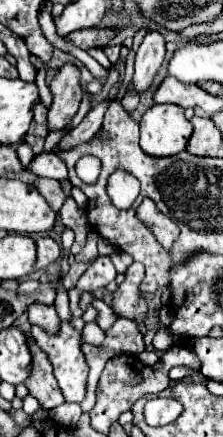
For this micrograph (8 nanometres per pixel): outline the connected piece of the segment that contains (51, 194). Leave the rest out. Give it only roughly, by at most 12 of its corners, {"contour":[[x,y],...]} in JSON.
{"contour":[[38,177],[34,187],[58,213],[66,195],[60,183]]}

